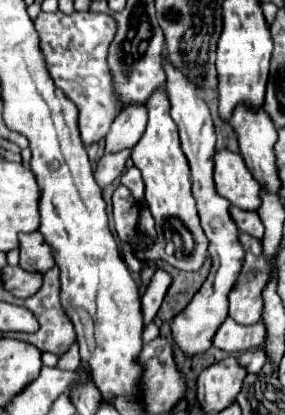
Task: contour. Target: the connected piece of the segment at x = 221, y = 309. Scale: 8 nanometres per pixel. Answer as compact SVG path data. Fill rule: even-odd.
M164 61L164 71L168 75L166 93L172 103L170 113L172 113L174 123L178 125L182 149L190 163L192 193L198 203L198 217L200 217L202 229L210 241L208 255L212 257L212 269L210 269L210 275L208 275L204 287L194 295L192 303L184 311L180 311L176 315L176 319L172 319L174 343L182 349L182 353L186 357L196 357L196 355L204 355L210 349L212 335L218 331L220 323L224 323L224 319L228 315L228 291L232 289L232 283L236 281L236 275L240 273L240 267L244 261L244 249L240 247L240 241L236 239L238 227L232 221L232 217L228 215L230 203L228 203L228 199L224 199L216 193L214 183L212 183L212 155L214 155L216 135L214 135L214 123L210 117L210 109L198 97L198 87L194 87L194 83L188 83L188 79L184 75L180 75L180 71L176 71L172 65L168 65L168 61Z

